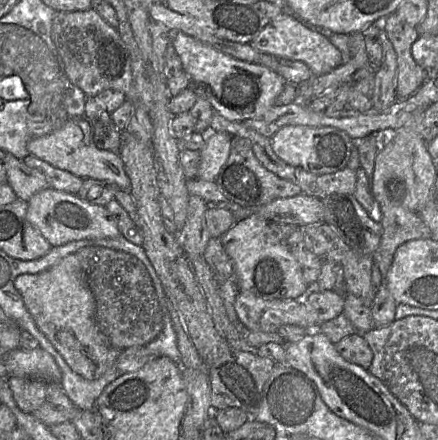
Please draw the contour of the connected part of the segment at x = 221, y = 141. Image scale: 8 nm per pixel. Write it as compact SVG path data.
M224 132L207 133L205 144L200 150L197 177L206 181L216 181L229 157L231 140L232 136Z

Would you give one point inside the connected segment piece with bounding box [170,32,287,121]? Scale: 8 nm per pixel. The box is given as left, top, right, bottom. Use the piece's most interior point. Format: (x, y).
(238, 90)

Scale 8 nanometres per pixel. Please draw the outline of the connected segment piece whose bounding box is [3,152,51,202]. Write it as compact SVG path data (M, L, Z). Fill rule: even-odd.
M6 152L3 164L7 172L7 182L21 201L28 202L34 194L51 187L41 171L27 167L23 160L9 152Z

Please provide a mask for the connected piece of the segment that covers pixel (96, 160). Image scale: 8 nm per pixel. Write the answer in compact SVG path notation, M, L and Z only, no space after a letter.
M85 116L71 118L60 129L31 139L27 144L27 149L30 154L83 179L104 180L116 184L120 190L130 192L131 181L120 153L100 149L95 145L92 124Z

